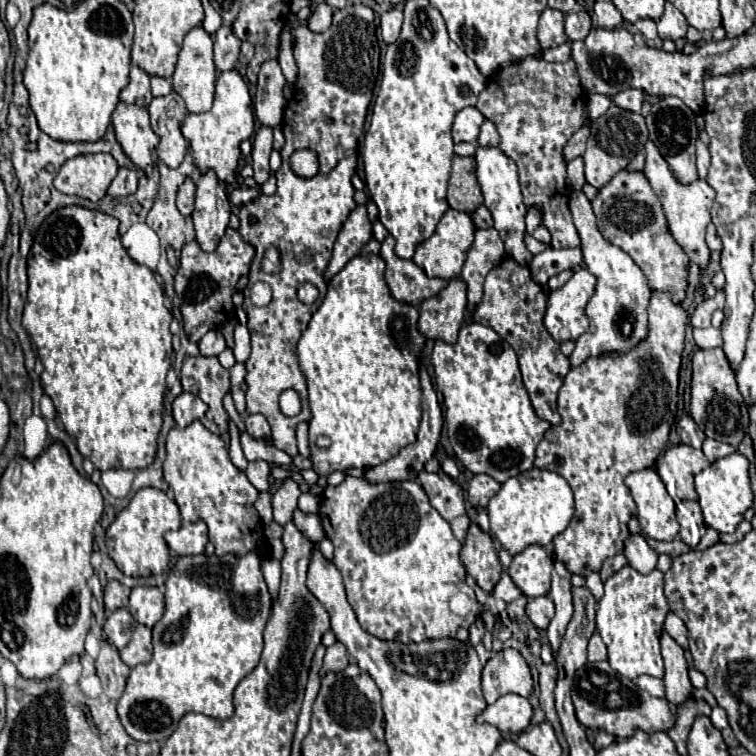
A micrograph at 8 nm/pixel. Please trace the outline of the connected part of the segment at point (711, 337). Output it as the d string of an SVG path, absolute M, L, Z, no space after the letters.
M715 327L709 329L693 329L693 339L701 349L713 349L713 347L721 347L723 339L721 339L721 331Z

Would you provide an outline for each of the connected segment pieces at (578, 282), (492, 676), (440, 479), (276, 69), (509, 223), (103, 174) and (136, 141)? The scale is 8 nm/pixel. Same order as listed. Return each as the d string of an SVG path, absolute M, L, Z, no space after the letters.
M583 267L575 271L573 277L563 287L553 289L549 293L543 323L557 343L561 343L559 331L563 327L571 331L573 341L577 341L577 337L581 337L587 331L589 321L585 315L585 307L589 303L589 297L593 295L595 285L597 277L593 277L593 273L589 273Z
M503 649L495 653L483 667L483 697L493 705L505 693L517 693L521 697L533 695L533 677L527 661L517 649Z
M441 470L438 473L419 473L419 483L425 489L431 505L441 513L445 521L453 521L455 517L466 513L464 491Z
M267 61L265 65L261 65L255 105L253 105L261 125L269 125L269 127L281 125L283 109L287 103L283 97L283 85L285 85L285 77L277 61Z
M481 145L477 147L475 161L477 161L477 181L481 185L485 205L493 215L495 229L499 231L499 235L505 243L507 255L513 257L519 265L529 265L533 255L525 247L525 235L527 235L525 213L527 213L527 207L523 203L523 197L521 197L517 165L513 165L513 161L509 161L509 157L505 157L505 153L501 153L499 147L481 147Z
M109 153L79 155L69 159L55 177L55 189L65 195L77 195L89 201L105 197L113 177L117 177L117 161Z
M119 103L111 115L117 143L123 153L133 161L143 173L153 171L153 151L159 143L159 137L149 125L149 113L145 107Z

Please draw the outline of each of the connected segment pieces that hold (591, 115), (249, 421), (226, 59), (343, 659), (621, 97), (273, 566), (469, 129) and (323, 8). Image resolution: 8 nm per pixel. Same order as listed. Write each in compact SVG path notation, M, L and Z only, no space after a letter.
M593 93L589 95L587 99L587 107L585 107L585 121L589 121L589 125L593 121L597 121L597 117L601 117L611 105L611 99L605 97L605 95L599 95L599 93Z
M249 413L245 417L245 427L247 431L253 435L253 437L271 437L271 429L269 429L269 423L265 421L265 417L261 417L259 413Z
M221 25L221 29L215 33L215 67L219 71L235 69L239 51L241 51L241 41L233 35L229 25Z
M335 643L331 647L327 647L327 653L323 657L323 667L321 667L321 677L325 677L325 673L333 671L339 673L341 669L345 669L345 665L349 663L349 653L345 649L345 645Z
M627 89L627 91L617 93L613 97L613 103L619 105L621 109L639 113L641 111L641 103L643 103L643 93L641 93L641 89Z
M267 559L267 561L263 561L261 571L265 575L265 583L269 587L271 599L275 601L277 599L277 589L279 589L279 579L281 579L281 565L279 565L277 559Z
M465 107L465 109L461 109L461 111L455 115L455 121L453 121L453 141L455 141L455 143L461 143L461 141L475 143L483 119L485 119L485 117L483 117L475 107Z
M321 3L317 5L317 9L311 13L311 17L307 19L307 27L313 31L313 33L323 33L329 29L331 25L331 15L333 15L333 9L327 5L327 3Z

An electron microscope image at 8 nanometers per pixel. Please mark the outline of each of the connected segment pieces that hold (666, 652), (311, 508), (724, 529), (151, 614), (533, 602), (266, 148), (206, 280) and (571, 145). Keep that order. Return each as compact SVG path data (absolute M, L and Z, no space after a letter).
M665 631L661 635L661 655L665 661L665 697L671 705L679 707L693 699L693 683L689 679L689 665L683 655L683 647Z
M303 493L299 497L299 509L301 513L319 513L319 499L309 493Z
M741 453L723 457L721 461L711 463L709 469L701 471L695 477L695 489L699 493L699 505L703 519L717 533L735 533L737 525L743 521L743 513L753 505L753 493L749 483L749 461Z
M135 587L129 597L129 611L137 623L153 627L163 617L163 593L157 587Z
M547 595L533 597L533 599L527 601L527 617L533 621L535 627L547 629L553 615L555 615L555 607L553 607L553 601Z
M261 127L259 133L255 135L255 141L253 141L253 169L255 169L253 179L255 181L269 179L269 175L271 175L271 169L269 169L271 149L273 149L273 133L269 127Z
M231 227L227 229L219 247L213 253L201 251L197 241L185 243L181 251L179 269L175 275L175 295L183 315L183 329L189 341L197 343L211 327L219 329L223 321L231 315L233 311L231 295L235 293L239 277L249 271L253 255L255 255L255 249L249 243L245 243L241 235Z
M581 127L577 133L573 133L573 137L565 143L565 163L573 161L573 157L581 157L583 151L585 151L585 143L587 143L587 137L589 137L589 127Z

